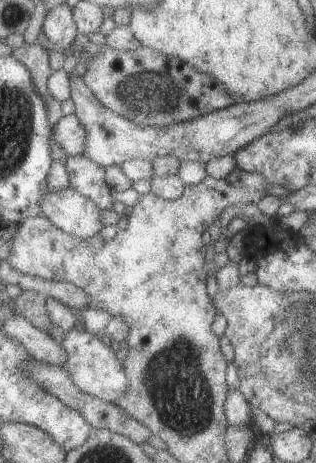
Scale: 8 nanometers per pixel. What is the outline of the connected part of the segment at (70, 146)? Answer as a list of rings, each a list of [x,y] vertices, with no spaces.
[[[77,114],[65,116],[54,128],[54,140],[58,141],[70,156],[85,154],[89,136],[86,125]]]

